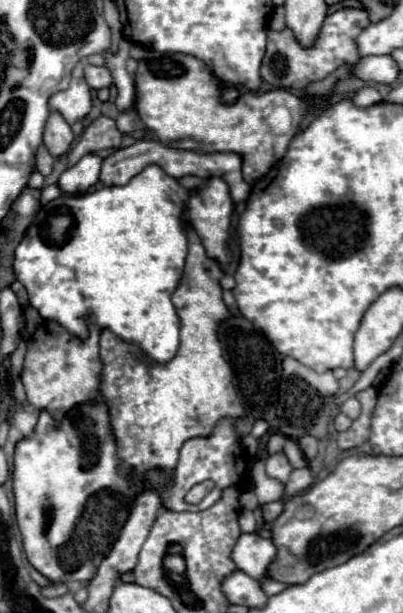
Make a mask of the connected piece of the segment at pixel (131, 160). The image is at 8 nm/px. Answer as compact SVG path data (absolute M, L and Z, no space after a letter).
M136 141L130 147L114 151L112 155L108 155L102 161L100 181L104 185L126 185L134 175L138 175L148 165L158 165L170 177L176 177L176 179L184 177L184 175L196 175L196 177L202 177L202 179L204 177L212 177L212 175L222 177L228 183L230 197L234 201L246 201L248 195L250 195L250 185L242 179L242 171L240 171L242 159L240 159L240 155L236 155L236 153L218 153L218 151L198 153L198 151L188 151L188 149L172 149L172 147L166 147L160 141Z

